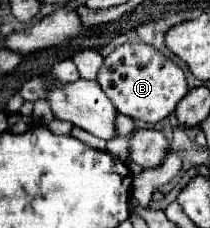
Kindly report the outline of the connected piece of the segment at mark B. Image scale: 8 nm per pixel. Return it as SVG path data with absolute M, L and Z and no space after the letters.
M137 41L123 43L105 57L105 63L99 71L99 85L115 103L119 113L141 123L157 123L171 115L179 99L183 99L189 91L185 73L179 65L175 65L151 45Z

